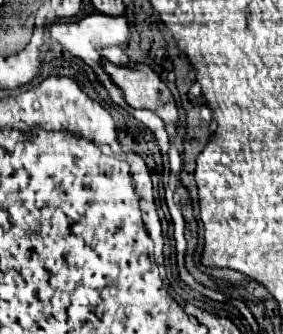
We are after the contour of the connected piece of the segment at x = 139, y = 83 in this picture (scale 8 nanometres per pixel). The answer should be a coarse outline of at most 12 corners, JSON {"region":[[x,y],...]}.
{"region":[[103,65],[131,107],[179,121],[167,83],[149,65]]}

